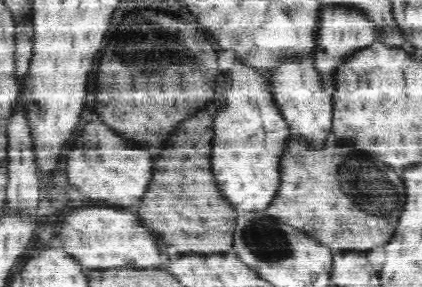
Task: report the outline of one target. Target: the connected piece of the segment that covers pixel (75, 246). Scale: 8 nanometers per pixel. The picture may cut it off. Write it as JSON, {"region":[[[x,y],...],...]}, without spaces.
{"region":[[[92,207],[78,209],[66,219],[60,241],[64,249],[74,255],[84,267],[90,269],[112,269],[112,267],[130,267],[130,269],[150,269],[162,265],[162,251],[156,243],[156,237],[128,211],[112,207]]]}

